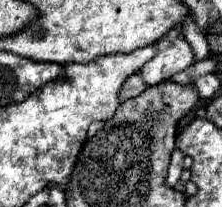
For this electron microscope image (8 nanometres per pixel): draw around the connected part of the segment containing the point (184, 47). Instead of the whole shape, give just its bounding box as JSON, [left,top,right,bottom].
[141,29,195,85]

